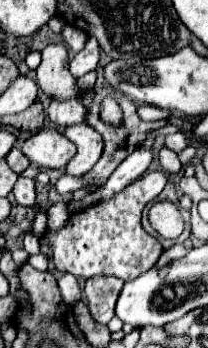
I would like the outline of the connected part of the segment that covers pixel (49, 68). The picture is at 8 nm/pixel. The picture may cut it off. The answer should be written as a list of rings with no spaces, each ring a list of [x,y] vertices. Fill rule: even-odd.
[[[47,45],[43,61],[37,67],[37,83],[51,99],[71,99],[79,93],[77,81],[69,73],[69,55],[65,45]]]

